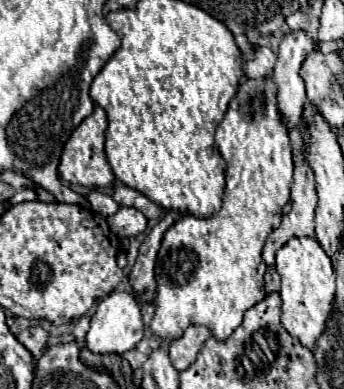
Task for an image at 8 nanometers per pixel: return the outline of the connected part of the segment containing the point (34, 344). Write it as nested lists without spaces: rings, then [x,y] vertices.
[[[30,327],[30,329],[22,331],[22,333],[18,333],[16,339],[32,353],[34,361],[38,361],[40,355],[42,355],[44,345],[46,345],[46,341],[48,341],[48,333],[46,333],[42,327]]]

